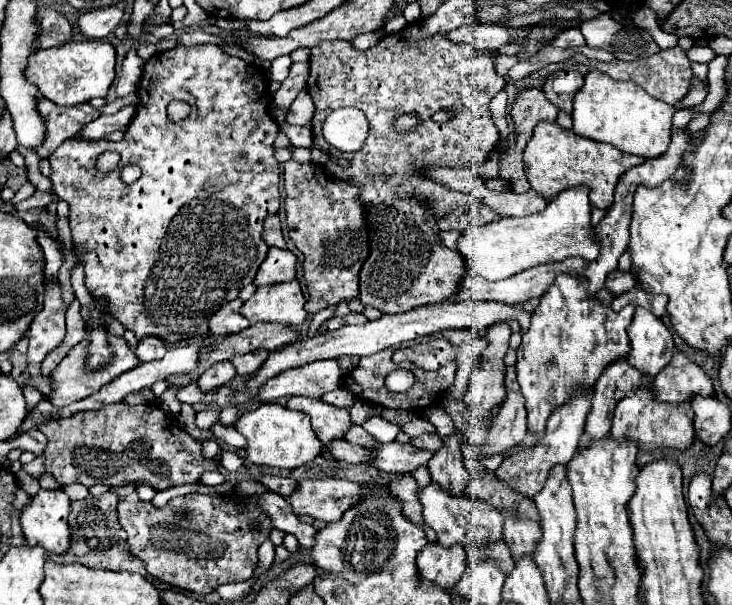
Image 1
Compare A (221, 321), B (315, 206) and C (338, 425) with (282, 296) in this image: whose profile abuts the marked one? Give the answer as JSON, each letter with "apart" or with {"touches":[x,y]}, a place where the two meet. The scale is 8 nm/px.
{"A":{"touches":[243,314]},"B":{"touches":[304,306]},"C":"apart"}

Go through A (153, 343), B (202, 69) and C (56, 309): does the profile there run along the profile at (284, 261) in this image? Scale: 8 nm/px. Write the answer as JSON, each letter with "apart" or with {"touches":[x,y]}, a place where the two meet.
{"A":"apart","B":{"touches":[261,264]},"C":"apart"}

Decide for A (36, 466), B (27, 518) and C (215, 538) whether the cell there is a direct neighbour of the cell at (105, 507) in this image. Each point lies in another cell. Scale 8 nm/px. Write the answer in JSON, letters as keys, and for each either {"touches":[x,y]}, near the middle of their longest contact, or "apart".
{"A":"apart","B":{"touches":[69,534]},"C":{"touches":[126,540]}}

